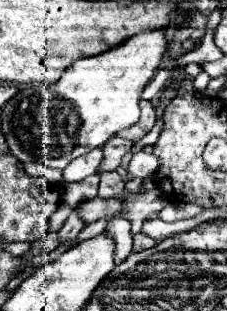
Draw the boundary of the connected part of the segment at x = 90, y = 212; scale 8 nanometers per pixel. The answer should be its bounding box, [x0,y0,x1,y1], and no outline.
[76,197,120,225]

